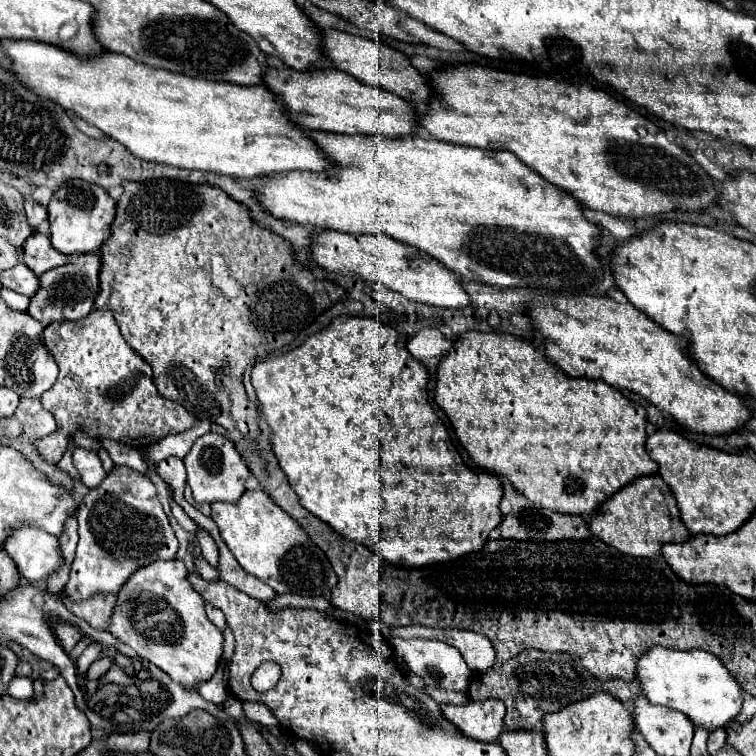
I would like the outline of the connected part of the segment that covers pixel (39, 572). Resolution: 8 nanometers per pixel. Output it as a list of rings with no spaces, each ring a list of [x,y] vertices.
[[[36,527],[14,531],[14,535],[4,543],[4,551],[14,559],[20,573],[32,585],[48,581],[48,577],[64,565],[58,539]]]

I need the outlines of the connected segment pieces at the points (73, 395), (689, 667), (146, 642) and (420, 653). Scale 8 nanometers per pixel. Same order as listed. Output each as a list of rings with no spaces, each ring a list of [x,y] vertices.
[[[94,309],[76,323],[52,323],[44,329],[44,345],[56,359],[60,375],[40,403],[56,417],[58,431],[36,443],[48,463],[58,463],[66,453],[72,433],[84,431],[94,439],[114,439],[138,451],[168,435],[190,429],[196,419],[182,405],[164,399],[154,381],[150,365],[124,341],[112,311]]]
[[[652,647],[648,653],[638,657],[634,677],[640,685],[640,693],[652,705],[664,705],[682,711],[696,727],[702,725],[710,731],[726,727],[728,721],[736,717],[742,705],[742,689],[738,687],[738,683],[732,679],[728,669],[724,669],[718,657],[702,649],[678,651]]]
[[[178,559],[156,561],[138,569],[138,573],[126,581],[118,593],[108,631],[140,653],[140,657],[168,673],[172,681],[184,685],[184,689],[198,689],[210,681],[224,653],[224,635],[208,621],[204,599],[188,581],[188,569]]]
[[[390,639],[390,645],[394,653],[408,665],[412,673],[424,679],[428,687],[436,689],[446,689],[446,691],[466,691],[470,685],[472,671],[466,667],[462,655],[458,649],[452,649],[444,641],[434,641],[434,639]]]

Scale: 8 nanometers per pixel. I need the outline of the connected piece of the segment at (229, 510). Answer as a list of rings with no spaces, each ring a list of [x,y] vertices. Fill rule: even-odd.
[[[246,491],[238,503],[214,503],[212,519],[218,525],[222,541],[228,545],[242,569],[270,585],[278,595],[294,593],[306,597],[328,597],[330,589],[336,585],[338,579],[326,555],[290,515],[272,503],[266,491]]]

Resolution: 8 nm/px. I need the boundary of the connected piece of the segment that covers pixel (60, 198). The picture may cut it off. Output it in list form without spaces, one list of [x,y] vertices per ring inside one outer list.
[[[68,181],[62,185],[50,205],[50,241],[54,249],[58,249],[64,255],[74,255],[74,253],[94,253],[100,249],[100,245],[110,237],[112,221],[114,221],[114,209],[116,203],[112,197],[98,185],[86,183],[86,181]]]

